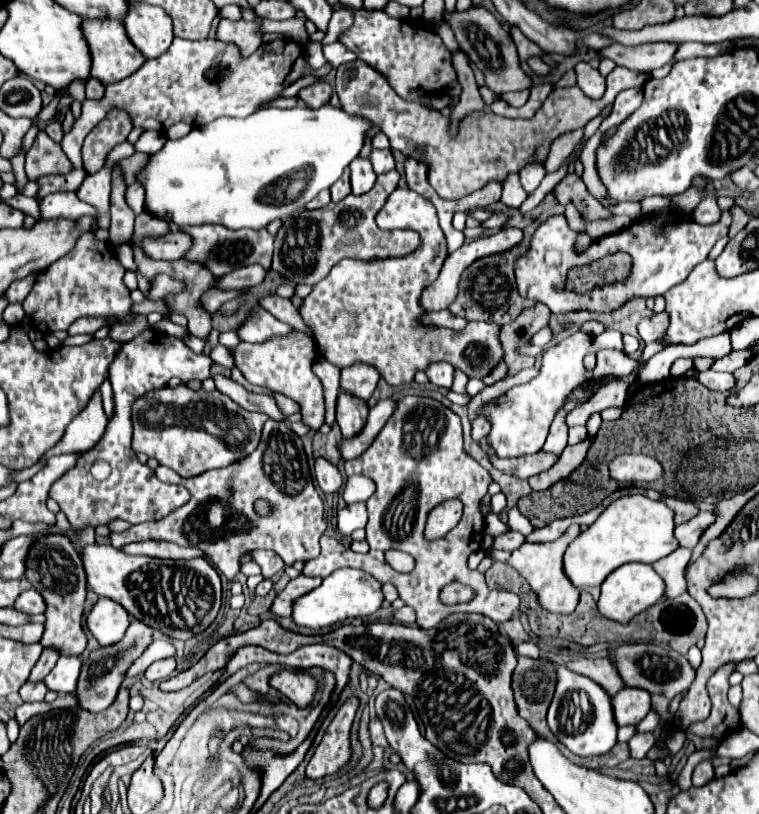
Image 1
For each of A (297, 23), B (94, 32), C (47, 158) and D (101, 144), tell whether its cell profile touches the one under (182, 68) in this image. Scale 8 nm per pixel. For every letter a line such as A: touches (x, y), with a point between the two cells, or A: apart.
A: touches (295, 40)
B: touches (127, 76)
C: touches (64, 173)
D: touches (94, 127)

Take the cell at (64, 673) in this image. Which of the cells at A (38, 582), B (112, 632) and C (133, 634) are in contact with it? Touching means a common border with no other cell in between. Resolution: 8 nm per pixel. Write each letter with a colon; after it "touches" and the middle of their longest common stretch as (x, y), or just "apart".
A: touches (71, 654)
B: apart
C: touches (79, 677)

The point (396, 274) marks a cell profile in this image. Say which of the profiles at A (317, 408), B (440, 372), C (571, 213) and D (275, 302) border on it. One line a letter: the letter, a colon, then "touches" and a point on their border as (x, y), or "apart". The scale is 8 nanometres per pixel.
A: touches (316, 344)
B: touches (439, 360)
C: apart
D: touches (303, 319)

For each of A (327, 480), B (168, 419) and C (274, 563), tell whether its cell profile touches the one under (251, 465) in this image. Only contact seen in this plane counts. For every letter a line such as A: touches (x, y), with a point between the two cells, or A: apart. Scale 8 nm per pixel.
A: touches (317, 487)
B: touches (216, 467)
C: touches (271, 551)

